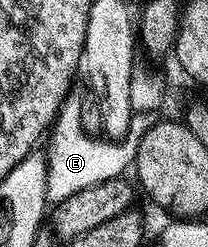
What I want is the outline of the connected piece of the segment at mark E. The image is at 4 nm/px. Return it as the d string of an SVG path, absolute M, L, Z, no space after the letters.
M73 94L67 95L52 128L54 138L48 147L46 165L46 199L51 205L57 206L61 200L105 180L117 180L122 172L134 163L134 155L138 149L138 141L134 138L125 140L108 140L97 138L90 140L88 133L82 129L82 100Z

